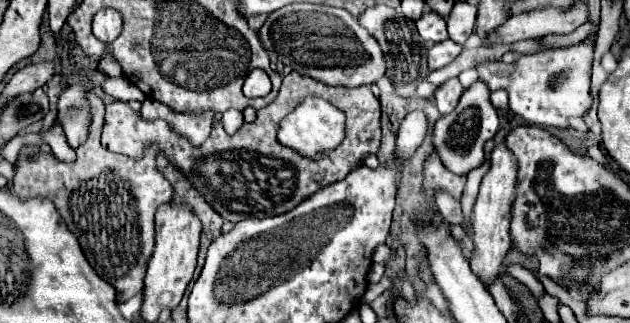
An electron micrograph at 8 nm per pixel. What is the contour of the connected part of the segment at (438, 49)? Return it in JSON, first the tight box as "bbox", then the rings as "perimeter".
{"bbox":[428,39,462,71],"perimeter":[[[450,39],[446,41],[440,41],[440,43],[434,43],[428,51],[428,67],[430,71],[436,71],[444,65],[448,65],[450,61],[454,61],[462,51],[462,45],[458,43],[452,43]]]}

